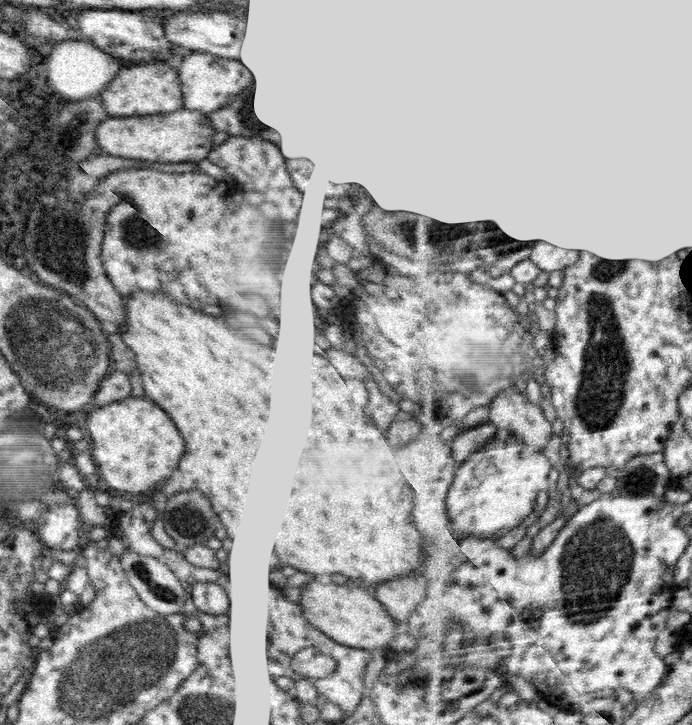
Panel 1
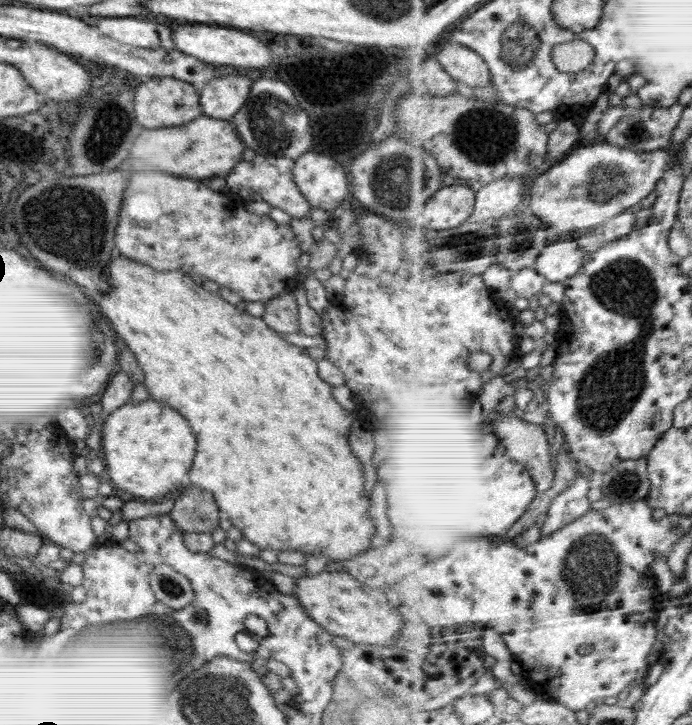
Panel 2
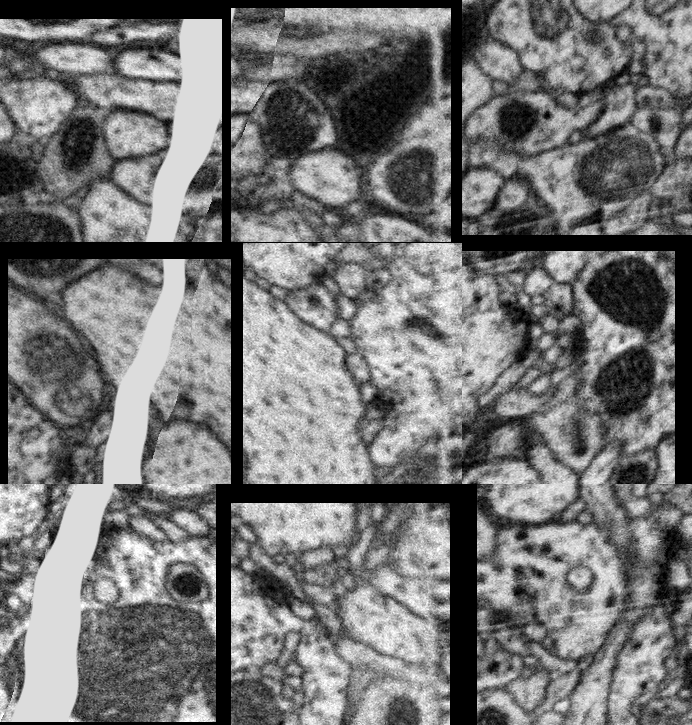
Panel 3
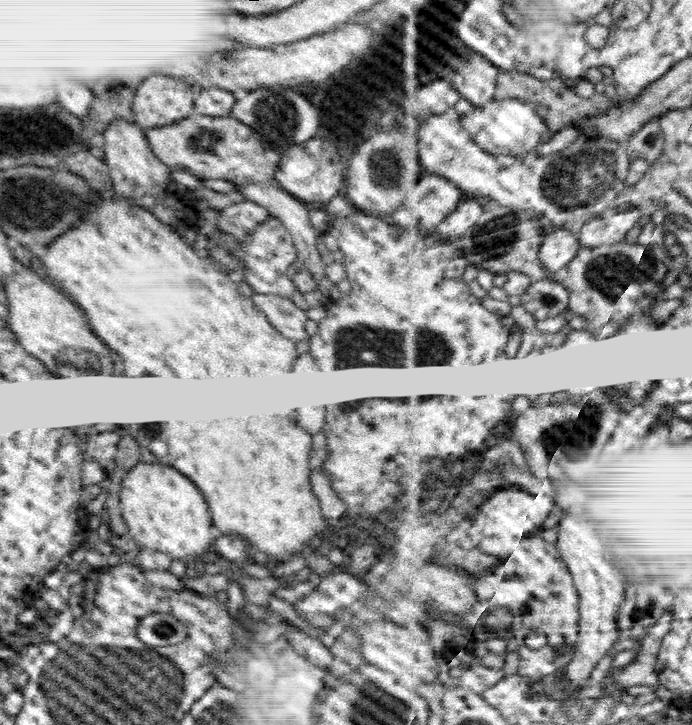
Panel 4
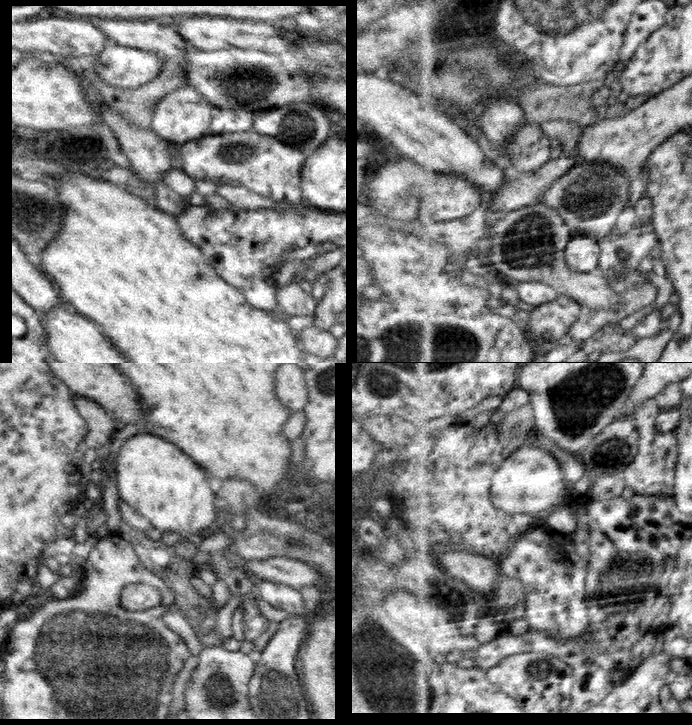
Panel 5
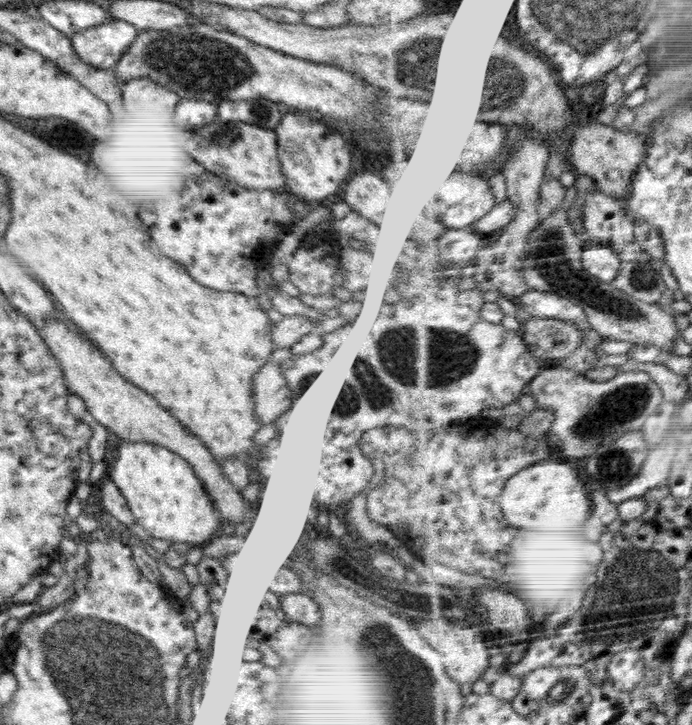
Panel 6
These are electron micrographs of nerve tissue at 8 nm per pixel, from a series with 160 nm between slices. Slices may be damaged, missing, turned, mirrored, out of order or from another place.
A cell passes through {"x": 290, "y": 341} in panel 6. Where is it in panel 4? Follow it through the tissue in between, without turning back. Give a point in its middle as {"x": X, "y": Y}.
{"x": 292, "y": 214}

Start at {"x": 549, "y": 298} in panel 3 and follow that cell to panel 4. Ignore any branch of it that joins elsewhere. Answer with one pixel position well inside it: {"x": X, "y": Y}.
{"x": 547, "y": 300}

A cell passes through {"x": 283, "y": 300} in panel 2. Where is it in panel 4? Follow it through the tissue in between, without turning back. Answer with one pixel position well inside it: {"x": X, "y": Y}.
{"x": 290, "y": 321}

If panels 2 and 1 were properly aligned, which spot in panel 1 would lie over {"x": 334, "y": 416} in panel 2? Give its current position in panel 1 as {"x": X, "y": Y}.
{"x": 367, "y": 428}

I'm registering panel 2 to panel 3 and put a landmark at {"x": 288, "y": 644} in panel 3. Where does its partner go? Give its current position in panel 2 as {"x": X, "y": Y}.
{"x": 269, "y": 634}

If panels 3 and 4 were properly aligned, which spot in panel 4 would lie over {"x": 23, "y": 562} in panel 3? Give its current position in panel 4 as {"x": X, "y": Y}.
{"x": 58, "y": 584}

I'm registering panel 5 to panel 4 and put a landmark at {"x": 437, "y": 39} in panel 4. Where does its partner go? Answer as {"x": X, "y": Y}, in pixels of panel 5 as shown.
{"x": 454, "y": 53}

